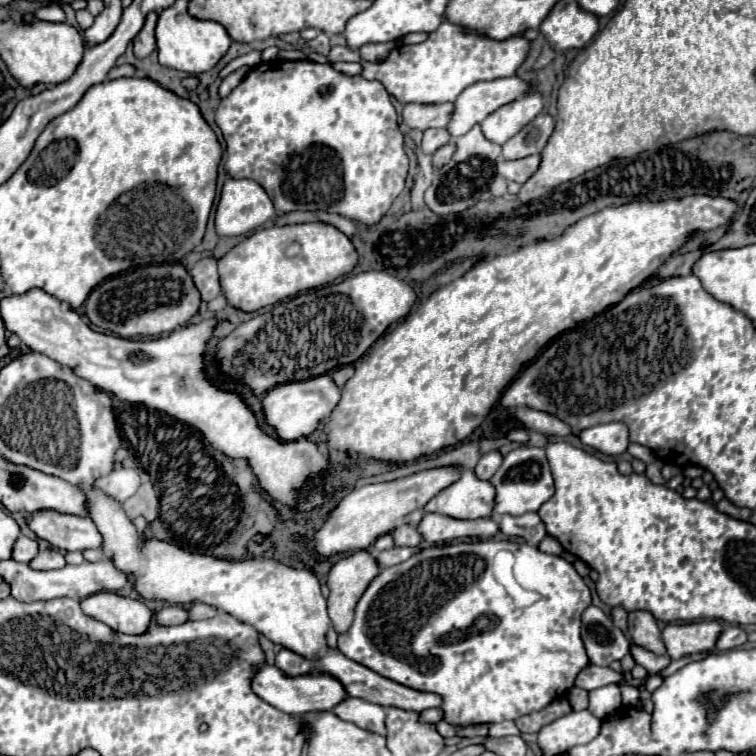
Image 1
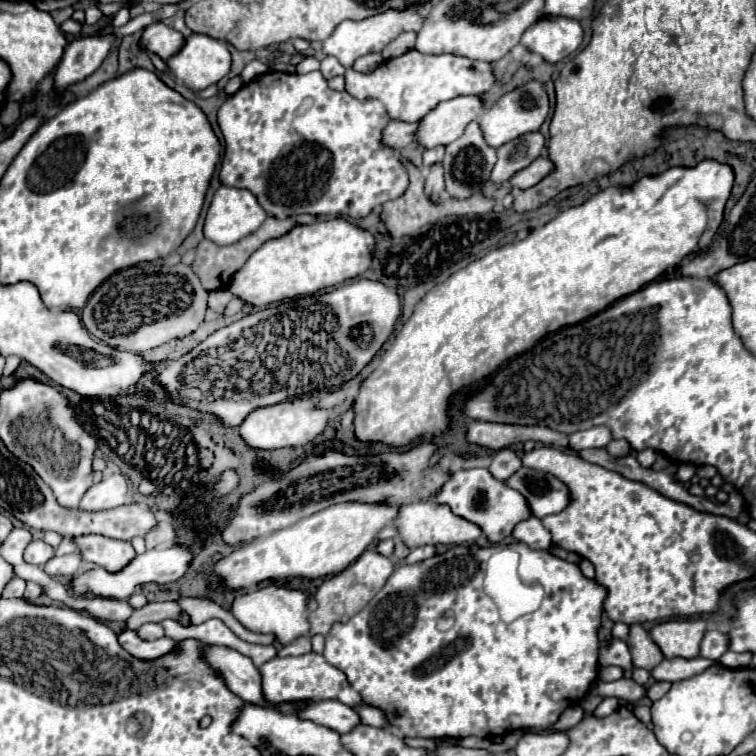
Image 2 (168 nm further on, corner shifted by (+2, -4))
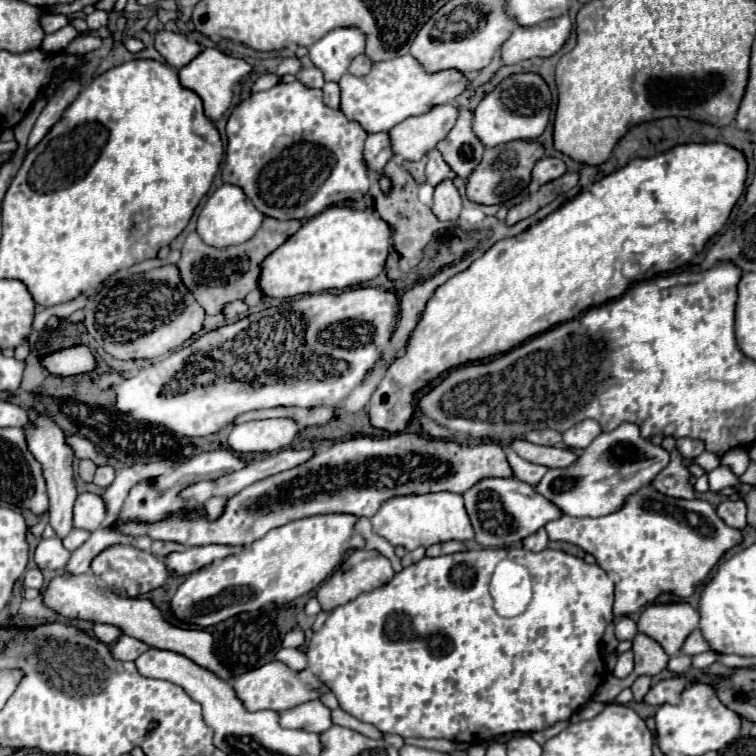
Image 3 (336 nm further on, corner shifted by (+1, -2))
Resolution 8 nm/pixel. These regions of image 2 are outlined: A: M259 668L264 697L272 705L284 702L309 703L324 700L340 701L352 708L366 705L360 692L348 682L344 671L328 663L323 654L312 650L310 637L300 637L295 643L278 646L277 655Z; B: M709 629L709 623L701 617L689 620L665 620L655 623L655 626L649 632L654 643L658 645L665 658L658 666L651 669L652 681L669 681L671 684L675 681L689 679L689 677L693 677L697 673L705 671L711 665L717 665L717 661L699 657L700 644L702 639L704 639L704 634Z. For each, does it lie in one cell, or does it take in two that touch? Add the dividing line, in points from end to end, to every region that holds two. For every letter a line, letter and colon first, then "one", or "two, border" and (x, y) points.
A: two, border (312, 650), (294, 656), (276, 656)
B: two, border (698, 657), (681, 657), (665, 658)

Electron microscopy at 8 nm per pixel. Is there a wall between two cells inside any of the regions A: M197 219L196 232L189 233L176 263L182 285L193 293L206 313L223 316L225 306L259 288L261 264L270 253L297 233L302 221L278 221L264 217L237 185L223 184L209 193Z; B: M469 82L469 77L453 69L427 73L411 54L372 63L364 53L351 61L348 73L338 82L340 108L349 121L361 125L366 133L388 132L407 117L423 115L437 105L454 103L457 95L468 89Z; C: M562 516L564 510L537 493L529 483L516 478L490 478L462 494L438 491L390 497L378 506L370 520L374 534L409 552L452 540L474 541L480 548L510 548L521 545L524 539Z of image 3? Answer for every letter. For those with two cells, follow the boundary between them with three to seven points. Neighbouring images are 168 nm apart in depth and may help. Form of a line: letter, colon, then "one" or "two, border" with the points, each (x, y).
A: two, border (265, 218), (257, 230), (246, 240), (229, 246), (211, 246), (195, 232)
B: two, border (373, 63), (364, 74), (353, 75), (348, 73)
C: two, border (462, 494), (463, 504), (474, 533), (473, 540)

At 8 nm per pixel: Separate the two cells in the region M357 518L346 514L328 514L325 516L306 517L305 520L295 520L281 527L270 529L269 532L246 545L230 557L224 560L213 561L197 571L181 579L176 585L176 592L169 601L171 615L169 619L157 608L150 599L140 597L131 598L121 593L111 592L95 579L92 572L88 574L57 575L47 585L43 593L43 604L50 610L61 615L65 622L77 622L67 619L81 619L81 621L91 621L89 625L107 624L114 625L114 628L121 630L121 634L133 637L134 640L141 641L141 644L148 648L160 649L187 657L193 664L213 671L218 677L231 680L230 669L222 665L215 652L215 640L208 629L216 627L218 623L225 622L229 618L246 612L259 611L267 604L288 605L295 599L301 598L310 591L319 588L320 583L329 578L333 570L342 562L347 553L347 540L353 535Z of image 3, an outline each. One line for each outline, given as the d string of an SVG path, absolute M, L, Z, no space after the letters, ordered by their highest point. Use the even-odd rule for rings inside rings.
M328 514L295 520L269 532L224 560L213 561L181 579L169 601L170 624L181 629L216 627L218 623L246 612L259 611L267 604L288 605L319 588L347 553L347 540L353 535L357 518Z
M92 572L79 575L68 573L57 575L49 581L43 593L43 604L56 615L61 615L65 622L77 622L67 619L81 619L81 621L91 621L89 625L114 625L114 628L121 630L122 635L133 637L148 648L179 653L193 661L193 664L213 671L218 677L231 680L230 669L222 665L218 659L214 637L208 630L175 627L150 599L131 598L121 593L111 592L95 579Z

